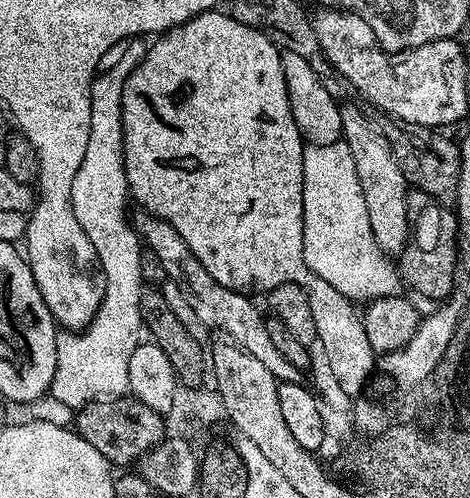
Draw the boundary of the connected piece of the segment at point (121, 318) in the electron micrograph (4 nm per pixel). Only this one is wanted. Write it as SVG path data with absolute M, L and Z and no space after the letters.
M133 37L128 40L129 49L123 58L113 68L99 72L92 81L92 112L90 113L90 137L86 145L86 157L82 157L82 165L74 177L72 186L73 200L100 199L96 207L88 207L82 211L82 222L87 235L112 235L103 244L99 244L100 266L104 272L104 300L92 322L79 333L64 333L56 341L56 372L52 378L50 395L62 401L63 404L79 409L97 399L120 397L128 391L128 370L131 354L136 344L142 339L142 324L140 321L140 292L142 280L140 277L140 252L142 240L136 234L135 226L124 220L124 207L120 203L129 202L128 182L124 172L124 130L122 129L122 89L130 77L130 73L146 57L150 46L144 37Z

